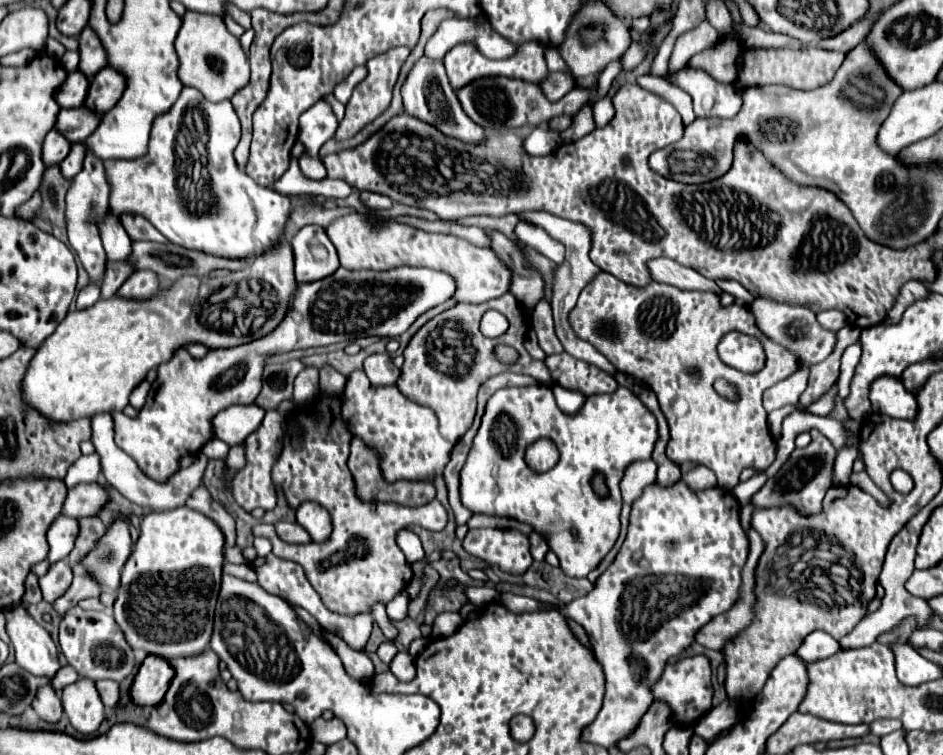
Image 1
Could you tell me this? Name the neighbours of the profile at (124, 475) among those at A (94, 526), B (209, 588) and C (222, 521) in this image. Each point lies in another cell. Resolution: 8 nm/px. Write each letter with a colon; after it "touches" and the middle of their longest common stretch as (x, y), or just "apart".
A: apart
B: touches (167, 509)
C: touches (191, 493)

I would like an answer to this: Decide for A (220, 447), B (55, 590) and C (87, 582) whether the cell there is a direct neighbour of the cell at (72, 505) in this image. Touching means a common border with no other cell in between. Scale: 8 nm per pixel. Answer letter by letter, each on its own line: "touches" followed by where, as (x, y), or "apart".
A: apart
B: apart
C: apart

